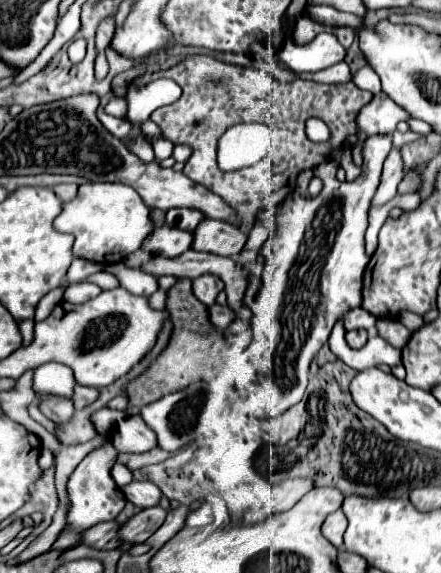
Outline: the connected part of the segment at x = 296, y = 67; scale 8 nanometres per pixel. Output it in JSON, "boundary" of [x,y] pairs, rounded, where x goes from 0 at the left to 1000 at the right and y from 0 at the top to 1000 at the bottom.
{"boundary":[[[730,56],[707,73],[680,80],[662,77],[662,70],[649,70],[649,77],[630,91],[630,105],[644,108],[667,126],[721,126],[744,115],[757,115],[776,108],[785,98],[785,87],[762,70],[762,63]]]}

